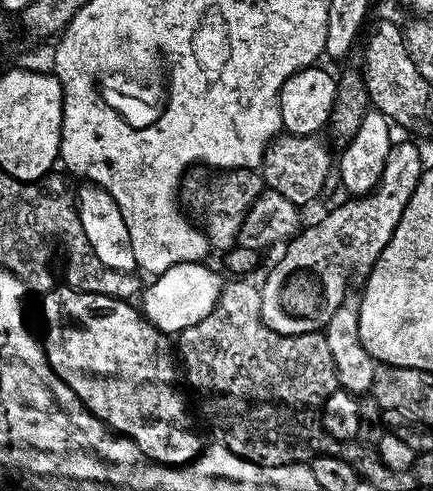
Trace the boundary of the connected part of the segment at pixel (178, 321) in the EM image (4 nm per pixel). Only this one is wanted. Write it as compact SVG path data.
M201 261L192 263L176 263L176 267L168 267L168 271L157 274L150 286L148 284L141 290L140 312L143 317L151 321L154 326L167 335L177 335L185 329L198 326L200 319L216 307L218 297L222 293L224 277L214 269L209 269L209 264Z

